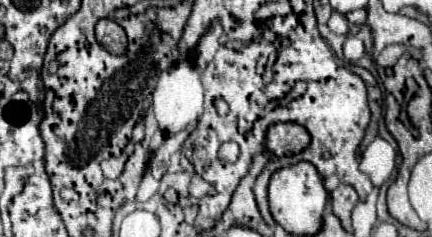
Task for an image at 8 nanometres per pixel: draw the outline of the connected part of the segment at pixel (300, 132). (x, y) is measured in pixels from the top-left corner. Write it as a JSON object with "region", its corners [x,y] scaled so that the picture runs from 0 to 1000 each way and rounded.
{"region":[[[641,515],[618,549],[618,624],[637,658],[692,650],[720,599],[720,574],[706,532],[683,515]]]}

